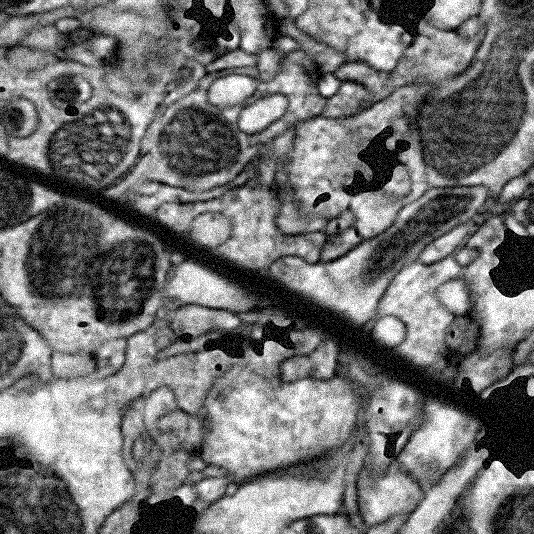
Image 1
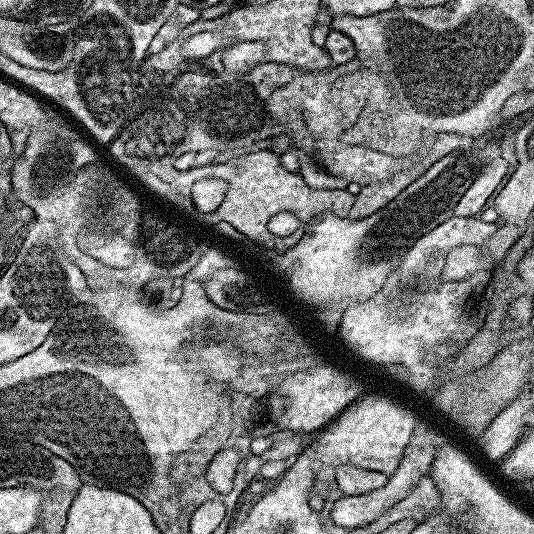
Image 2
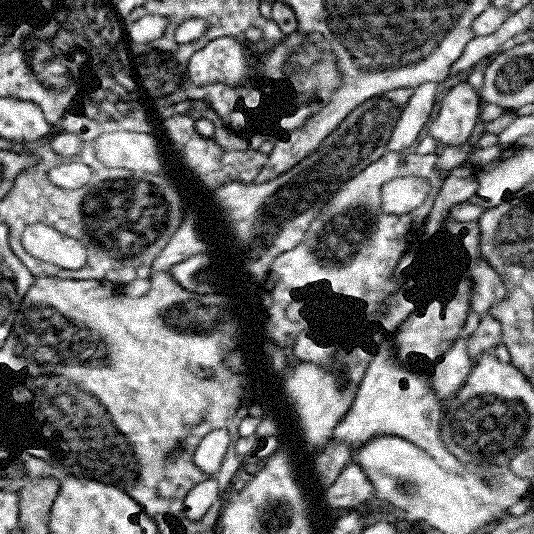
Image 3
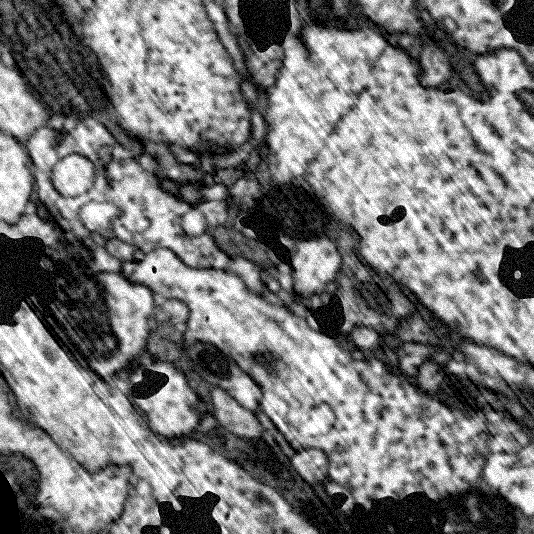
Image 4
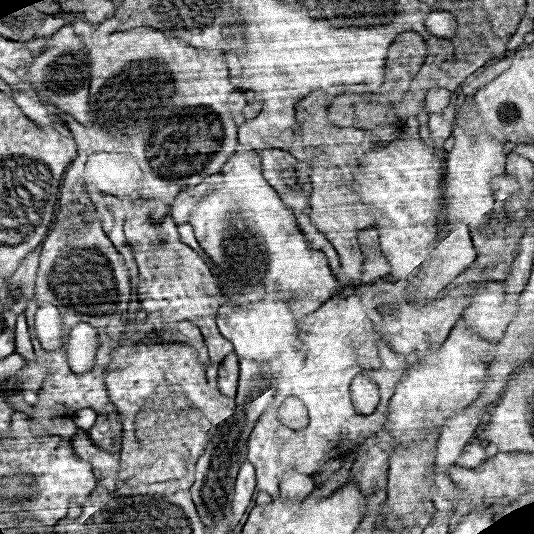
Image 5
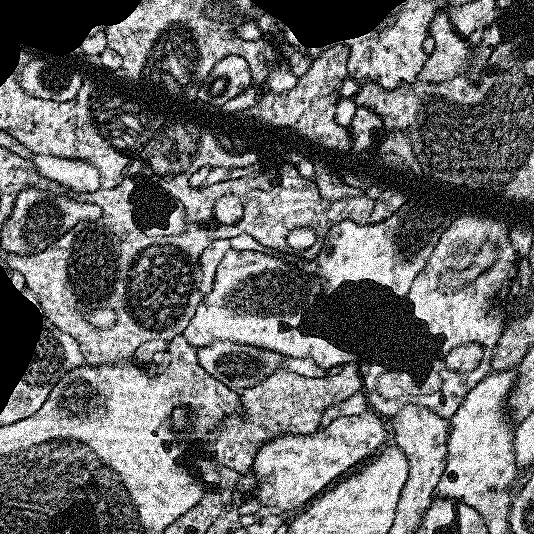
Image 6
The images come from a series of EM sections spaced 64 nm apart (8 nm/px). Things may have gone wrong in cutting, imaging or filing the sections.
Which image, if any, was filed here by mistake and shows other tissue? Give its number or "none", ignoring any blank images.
4

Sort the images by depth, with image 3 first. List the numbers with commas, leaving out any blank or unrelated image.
3, 2, 6, 5, 1

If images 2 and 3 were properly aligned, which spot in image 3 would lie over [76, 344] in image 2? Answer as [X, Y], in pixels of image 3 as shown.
[39, 344]

